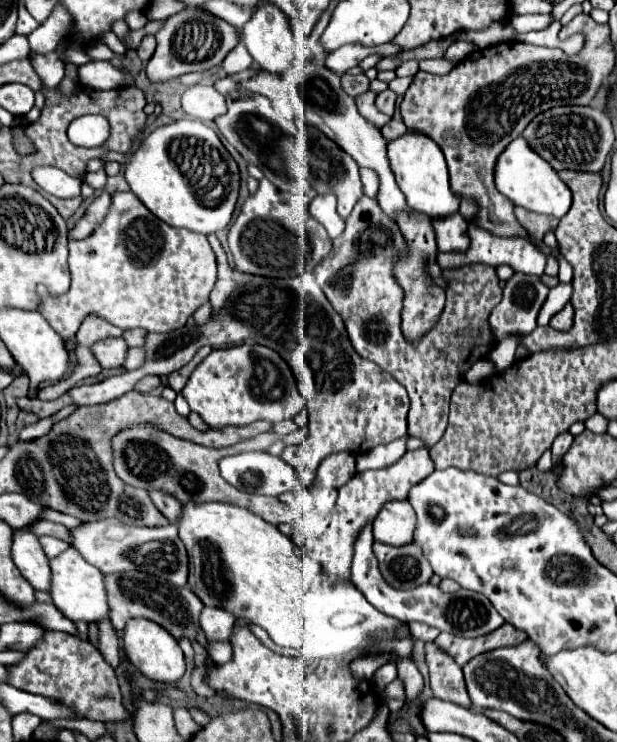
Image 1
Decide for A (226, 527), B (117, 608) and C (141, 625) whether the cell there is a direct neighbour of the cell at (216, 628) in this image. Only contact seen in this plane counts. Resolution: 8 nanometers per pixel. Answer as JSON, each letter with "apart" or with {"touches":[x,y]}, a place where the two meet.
{"A":{"touches":[224,610]},"B":{"touches":[199,618]},"C":"apart"}

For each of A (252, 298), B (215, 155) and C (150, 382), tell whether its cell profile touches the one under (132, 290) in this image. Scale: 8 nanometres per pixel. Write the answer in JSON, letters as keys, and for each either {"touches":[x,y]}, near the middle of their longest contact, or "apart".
{"A":{"touches":[216,266]},"B":{"touches":[163,220]},"C":"apart"}

